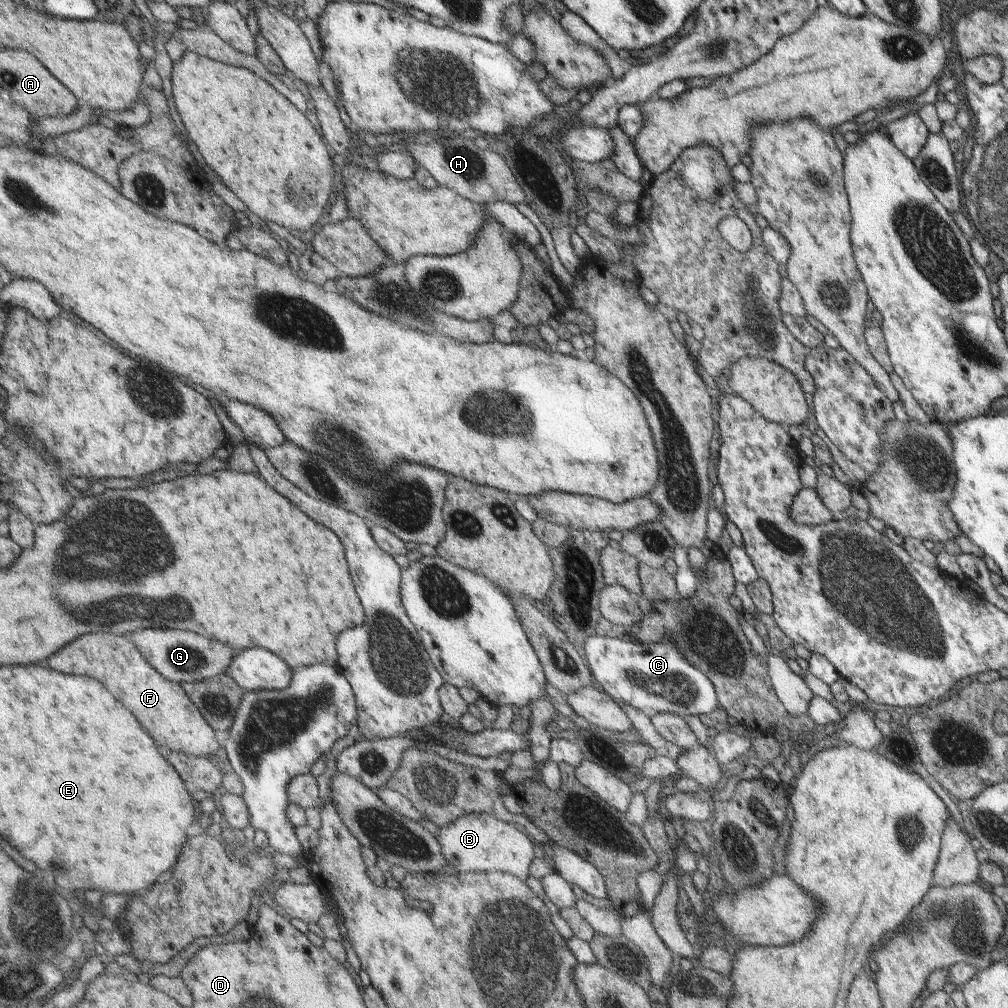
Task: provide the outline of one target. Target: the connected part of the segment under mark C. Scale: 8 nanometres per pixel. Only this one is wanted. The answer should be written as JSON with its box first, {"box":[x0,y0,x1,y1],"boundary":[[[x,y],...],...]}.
{"box":[580,636,718,717],"boundary":[[[587,636],[580,644],[586,667],[613,701],[623,702],[646,714],[663,712],[679,717],[709,714],[718,706],[713,684],[693,668],[671,640],[642,644],[634,638]]]}

